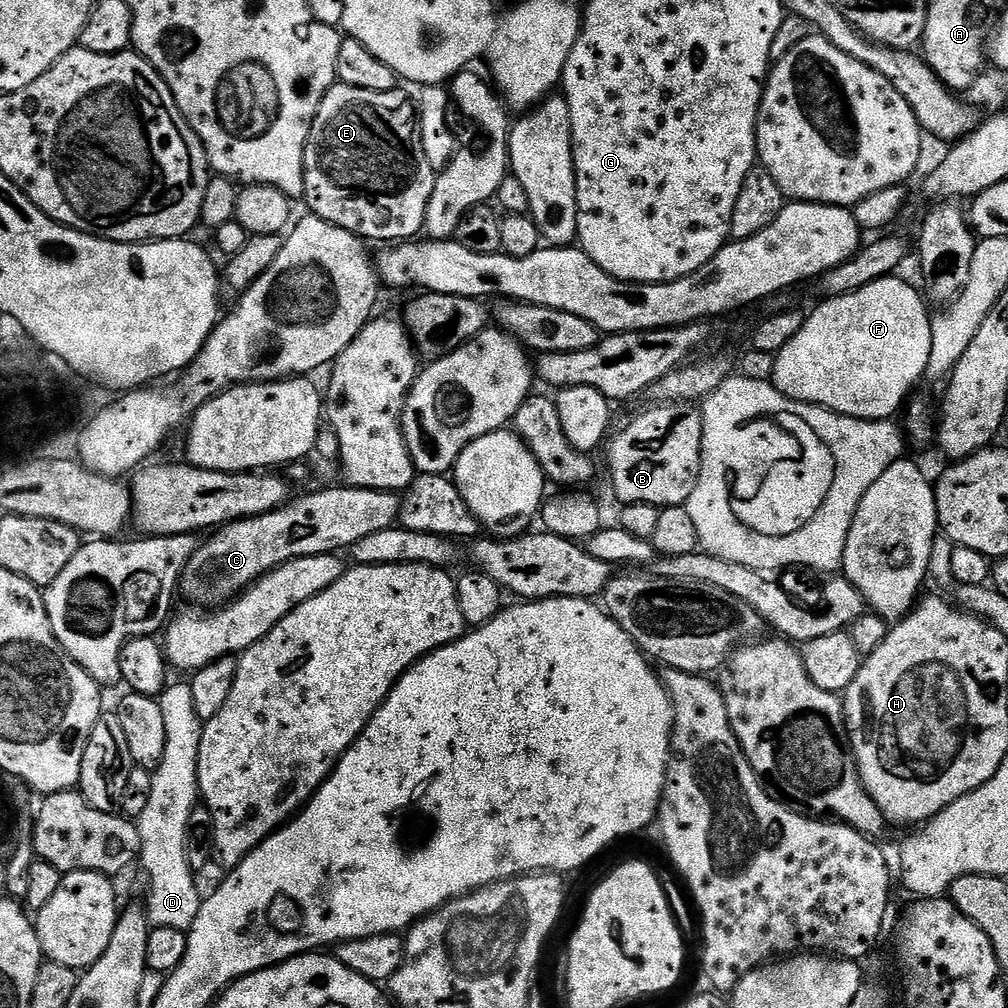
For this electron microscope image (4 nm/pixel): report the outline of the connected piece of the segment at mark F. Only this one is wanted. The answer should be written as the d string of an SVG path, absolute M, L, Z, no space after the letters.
M889 274L881 278L881 280L875 280L866 286L862 286L856 292L851 292L845 296L821 299L819 301L820 305L812 313L809 311L805 315L802 330L798 330L798 334L794 334L794 338L790 338L790 342L786 342L786 346L782 346L782 350L775 353L776 361L772 371L771 384L781 394L790 397L792 400L797 400L803 404L814 404L818 408L829 408L831 412L837 412L840 416L853 416L859 420L892 420L895 417L895 412L900 407L900 411L905 407L906 401L909 399L907 396L911 394L912 387L925 379L927 363L931 354L931 326L933 319L930 313L928 314L929 305L926 303L925 297L917 289L916 293L906 281L895 280L896 278L895 275Z

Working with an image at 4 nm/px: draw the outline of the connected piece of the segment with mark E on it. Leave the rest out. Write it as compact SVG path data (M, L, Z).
M337 82L322 98L304 151L303 199L308 200L307 211L311 215L342 226L342 230L350 230L365 242L408 242L424 232L426 210L437 175L422 150L413 97L408 97L403 87L375 92Z

